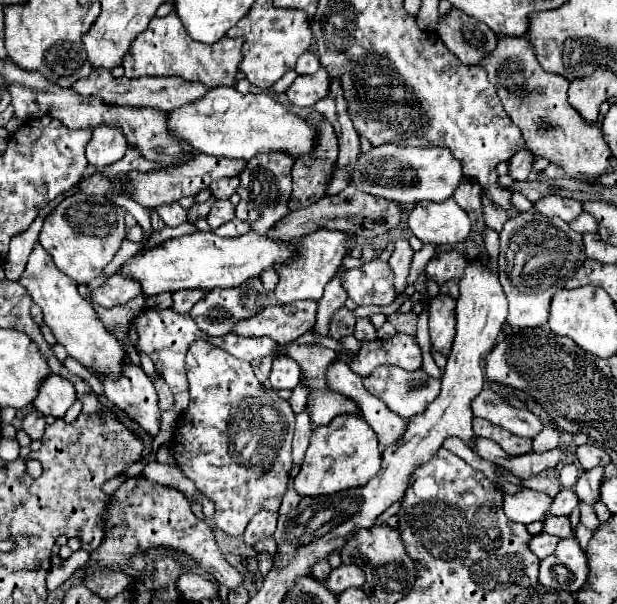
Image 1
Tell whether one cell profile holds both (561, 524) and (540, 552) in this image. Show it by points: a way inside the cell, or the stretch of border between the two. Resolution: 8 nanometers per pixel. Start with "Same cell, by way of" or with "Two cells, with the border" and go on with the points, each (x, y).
Two cells, with the border (542, 531), (552, 535), (552, 537), (559, 537), (562, 539)

